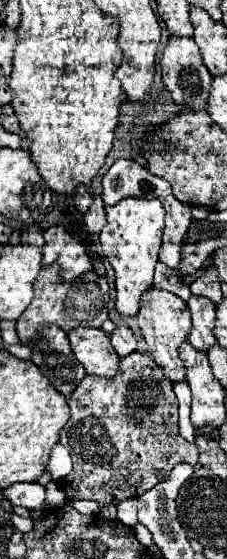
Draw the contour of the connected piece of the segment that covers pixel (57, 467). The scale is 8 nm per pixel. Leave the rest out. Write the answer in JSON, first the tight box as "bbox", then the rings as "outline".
{"bbox":[46,444,72,482],"outline":[[[56,444],[52,448],[52,456],[46,464],[46,472],[52,476],[54,482],[60,482],[70,470],[72,470],[72,458],[70,458],[68,450],[62,444]]]}

